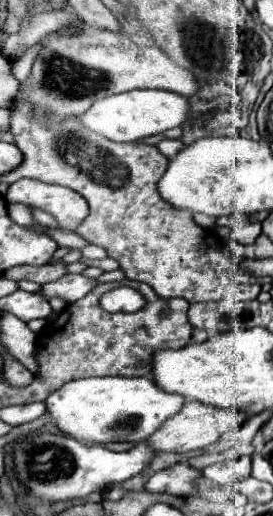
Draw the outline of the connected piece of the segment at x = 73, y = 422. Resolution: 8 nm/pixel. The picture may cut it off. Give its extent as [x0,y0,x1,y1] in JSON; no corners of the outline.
[47,376,185,444]

